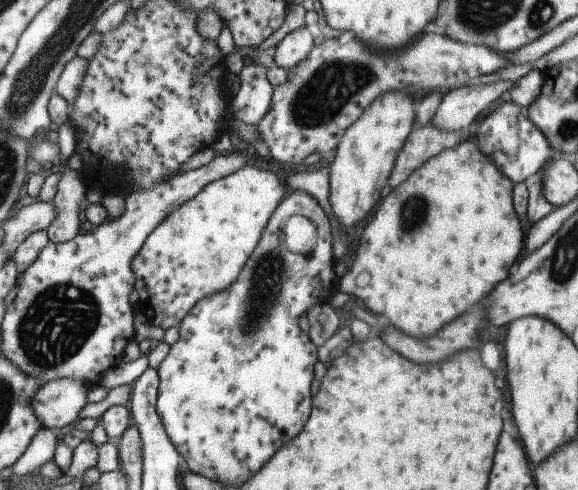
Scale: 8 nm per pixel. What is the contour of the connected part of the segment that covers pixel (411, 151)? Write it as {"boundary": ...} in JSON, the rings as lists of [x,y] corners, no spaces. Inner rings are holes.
{"boundary":[[[428,123],[425,126],[414,125],[400,151],[395,155],[386,190],[388,185],[396,187],[398,183],[402,183],[402,179],[406,179],[412,171],[431,157],[461,142],[457,134],[458,132],[440,131]]]}

